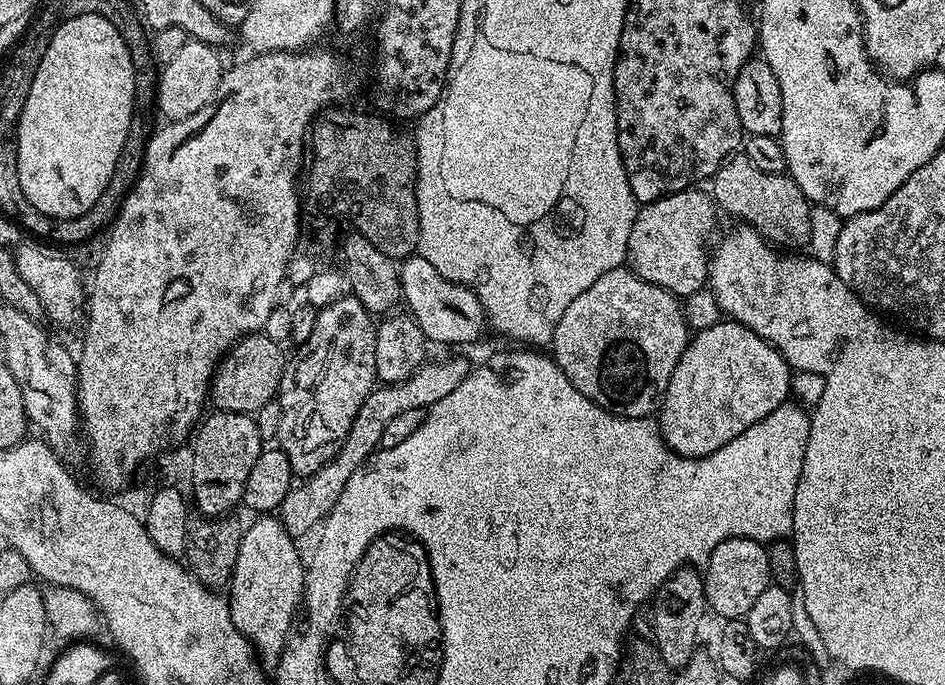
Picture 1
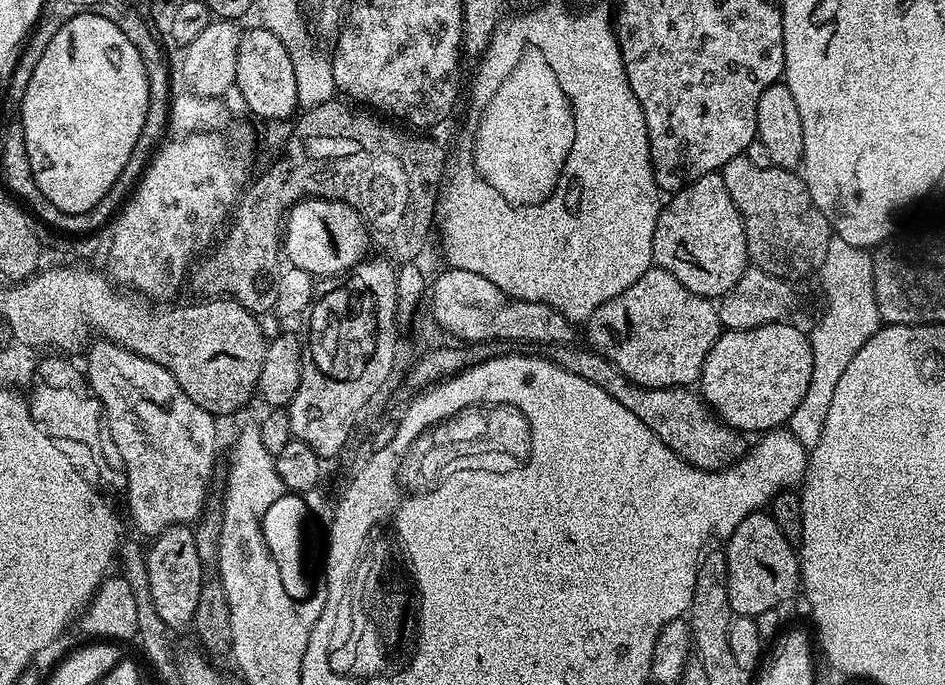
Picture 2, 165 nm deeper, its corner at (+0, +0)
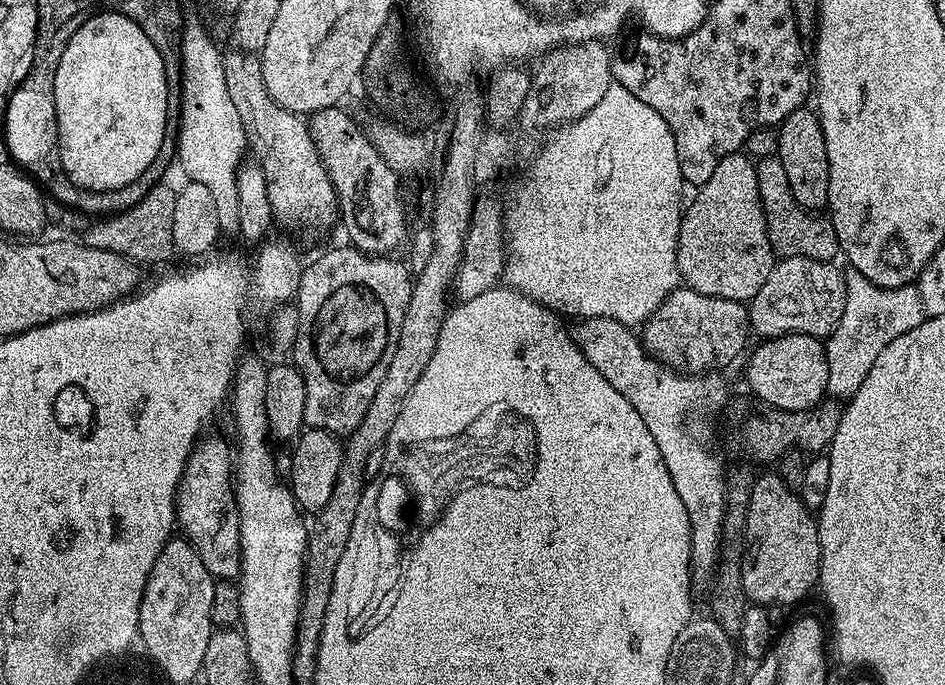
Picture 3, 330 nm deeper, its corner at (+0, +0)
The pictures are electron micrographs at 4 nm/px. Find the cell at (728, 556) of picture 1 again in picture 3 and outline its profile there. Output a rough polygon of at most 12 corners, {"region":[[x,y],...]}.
{"region":[[775,471],[745,518],[747,599],[796,604],[820,578],[820,525]]}

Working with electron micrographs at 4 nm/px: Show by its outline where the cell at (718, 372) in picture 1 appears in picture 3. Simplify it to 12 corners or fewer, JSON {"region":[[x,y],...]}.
{"region":[[792,333],[759,341],[748,384],[772,408],[825,397],[825,343]]}

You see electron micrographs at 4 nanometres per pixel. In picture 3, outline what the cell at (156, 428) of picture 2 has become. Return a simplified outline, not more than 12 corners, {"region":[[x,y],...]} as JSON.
{"region":[[193,448],[176,522],[217,581],[240,574],[234,452]]}

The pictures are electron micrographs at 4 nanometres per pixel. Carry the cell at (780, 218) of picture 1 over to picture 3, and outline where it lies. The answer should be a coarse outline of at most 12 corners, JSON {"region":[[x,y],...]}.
{"region":[[779,156],[756,160],[772,251],[831,261],[831,219],[794,198]]}

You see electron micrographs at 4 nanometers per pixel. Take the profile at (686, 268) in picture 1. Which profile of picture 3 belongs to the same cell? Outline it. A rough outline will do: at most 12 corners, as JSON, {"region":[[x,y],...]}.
{"region":[[730,154],[680,219],[683,283],[750,302],[777,262],[753,157]]}

